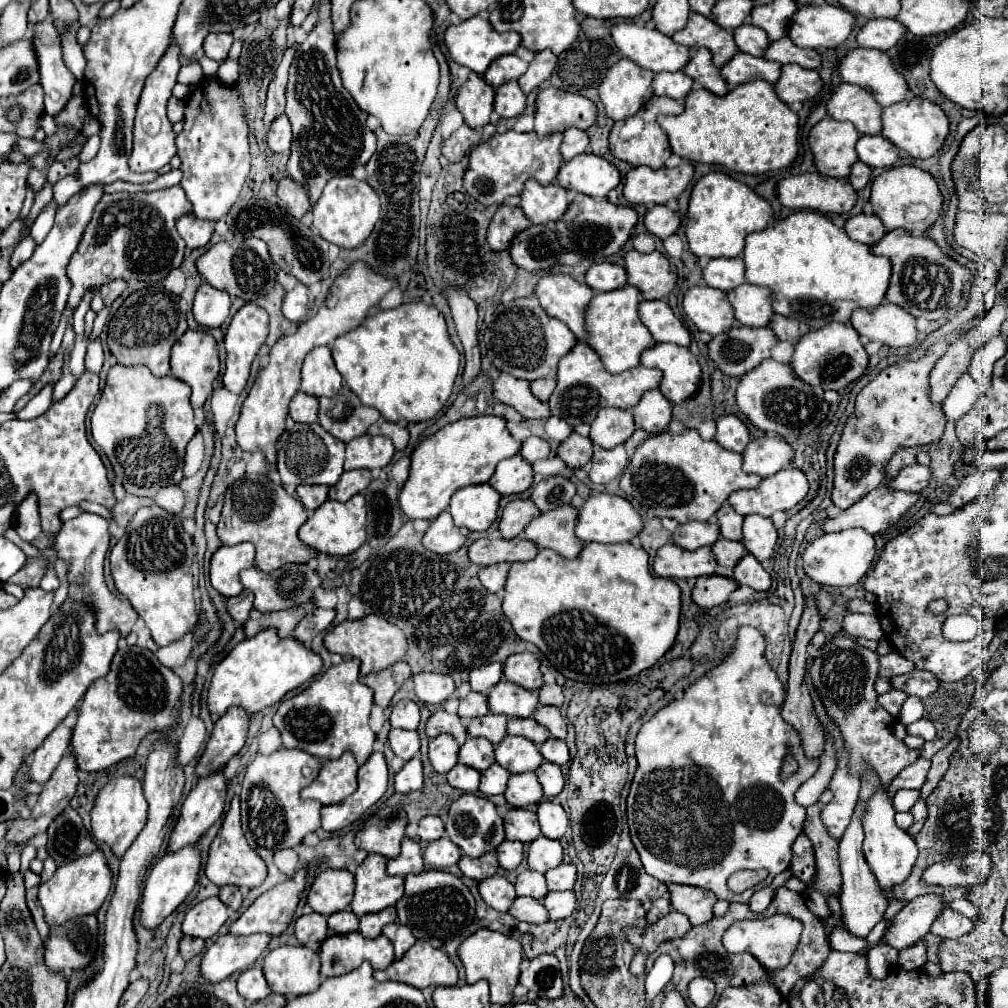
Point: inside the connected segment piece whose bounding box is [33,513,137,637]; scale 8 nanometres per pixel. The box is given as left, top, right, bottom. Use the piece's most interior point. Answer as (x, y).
(84, 541)

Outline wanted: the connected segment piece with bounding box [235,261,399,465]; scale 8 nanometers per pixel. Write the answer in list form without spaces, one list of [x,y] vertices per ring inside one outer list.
[[[363,261],[353,263],[349,269],[345,269],[333,283],[331,291],[327,293],[325,303],[319,307],[317,315],[303,321],[293,333],[283,335],[275,341],[275,345],[269,351],[269,363],[259,369],[255,383],[243,403],[239,421],[237,421],[237,443],[243,451],[263,451],[267,461],[275,465],[277,449],[275,443],[279,435],[285,431],[285,415],[289,401],[299,391],[301,381],[301,363],[305,355],[319,345],[329,345],[339,335],[355,329],[373,307],[383,299],[385,293],[389,293],[393,287],[397,287],[397,281],[391,281],[391,277],[379,277],[373,269],[367,269]]]

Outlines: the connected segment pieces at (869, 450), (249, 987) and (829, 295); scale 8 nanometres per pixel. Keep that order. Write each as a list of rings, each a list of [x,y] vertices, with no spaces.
[[[957,331],[945,341],[933,345],[919,361],[903,361],[883,369],[869,385],[861,389],[855,411],[843,429],[835,453],[835,481],[831,499],[839,509],[849,509],[855,501],[863,499],[869,491],[881,485],[885,465],[899,447],[927,445],[941,437],[945,429],[945,415],[939,405],[929,401],[927,377],[935,361],[961,333],[963,331]]]
[[[251,967],[251,969],[247,969],[247,971],[243,971],[239,975],[237,991],[249,1003],[261,1001],[263,997],[271,995],[271,989],[269,989],[269,985],[267,985],[267,981],[263,977],[263,971],[259,967]]]
[[[797,211],[793,215],[789,215],[787,219],[783,219],[777,227],[767,227],[765,231],[759,231],[759,233],[751,233],[747,237],[747,243],[745,243],[745,251],[743,251],[743,259],[745,259],[745,275],[747,275],[747,281],[753,283],[753,285],[765,285],[771,289],[771,299],[773,299],[773,309],[775,313],[779,315],[785,315],[785,317],[791,317],[791,319],[797,319],[797,321],[803,321],[807,323],[811,329],[821,329],[823,325],[831,323],[831,321],[839,321],[839,323],[849,323],[851,321],[851,313],[859,307],[863,309],[873,309],[873,307],[879,307],[883,301],[885,301],[885,295],[887,295],[887,285],[889,285],[889,279],[891,279],[891,261],[887,261],[887,257],[879,257],[879,255],[873,255],[869,251],[869,245],[865,243],[857,243],[853,239],[847,237],[847,233],[839,227],[835,227],[831,223],[831,219],[815,213],[815,211]]]

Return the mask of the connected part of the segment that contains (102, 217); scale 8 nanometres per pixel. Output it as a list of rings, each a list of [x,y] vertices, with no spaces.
[[[179,185],[155,193],[103,195],[67,267],[67,275],[73,283],[67,309],[75,309],[87,289],[113,279],[139,279],[149,283],[165,279],[167,273],[183,261],[185,241],[179,237],[175,221],[187,213],[191,213],[191,203]]]

